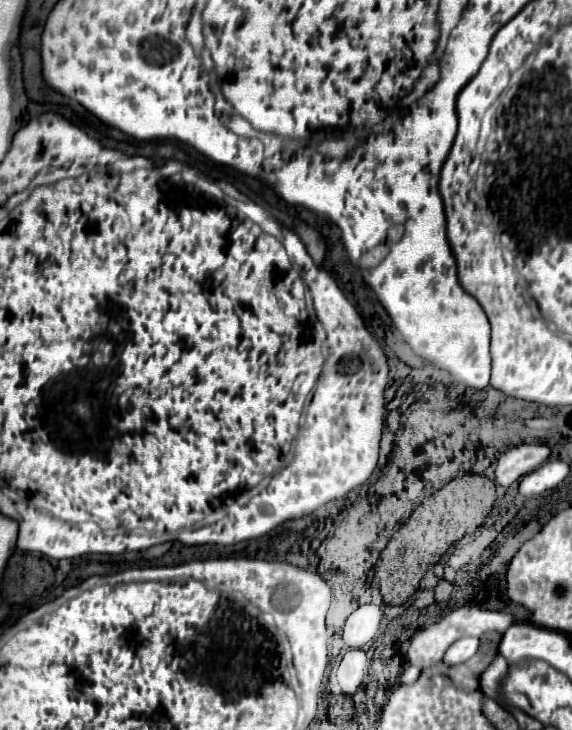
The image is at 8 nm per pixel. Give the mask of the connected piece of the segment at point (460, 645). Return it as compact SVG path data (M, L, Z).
M460 638L458 642L454 642L446 654L444 654L444 662L448 666L454 666L454 664L462 664L466 660L470 660L478 650L478 640L476 638Z

